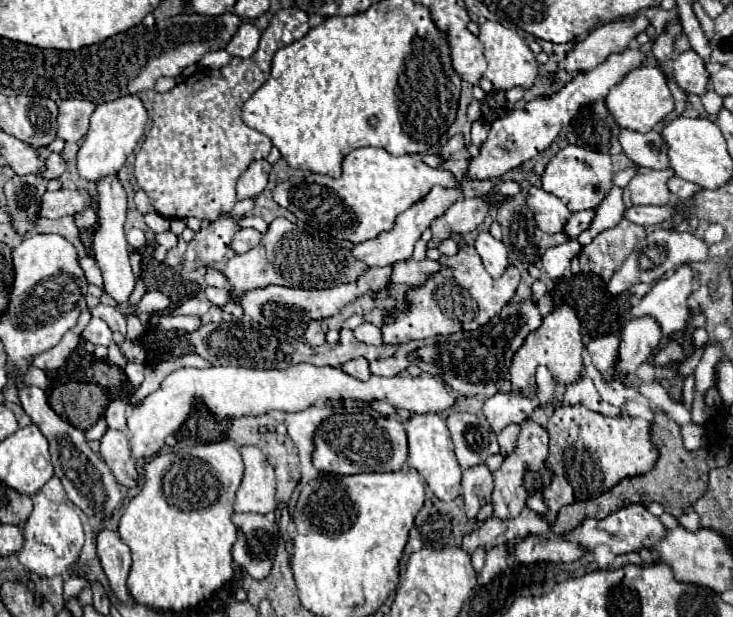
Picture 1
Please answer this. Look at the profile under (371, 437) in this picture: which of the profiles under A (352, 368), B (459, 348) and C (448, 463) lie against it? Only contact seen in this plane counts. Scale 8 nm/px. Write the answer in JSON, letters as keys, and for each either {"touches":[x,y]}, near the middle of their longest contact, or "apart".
{"A":"apart","B":"apart","C":{"touches":[407,447]}}

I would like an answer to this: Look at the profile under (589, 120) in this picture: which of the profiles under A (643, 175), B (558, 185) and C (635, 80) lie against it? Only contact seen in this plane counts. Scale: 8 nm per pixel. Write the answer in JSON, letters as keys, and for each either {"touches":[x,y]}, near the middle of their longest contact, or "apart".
{"A":"apart","B":{"touches":[587,148]},"C":{"touches":[610,113]}}

